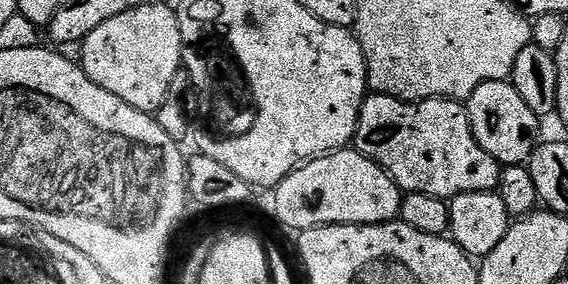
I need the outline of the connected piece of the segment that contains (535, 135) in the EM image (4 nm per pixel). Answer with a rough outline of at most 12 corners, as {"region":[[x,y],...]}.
{"region":[[511,80],[482,83],[466,108],[474,139],[501,166],[541,144]]}

